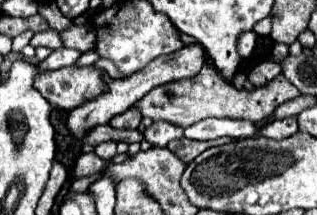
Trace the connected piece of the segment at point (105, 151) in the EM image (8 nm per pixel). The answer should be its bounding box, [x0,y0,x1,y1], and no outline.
[95,142,117,160]

